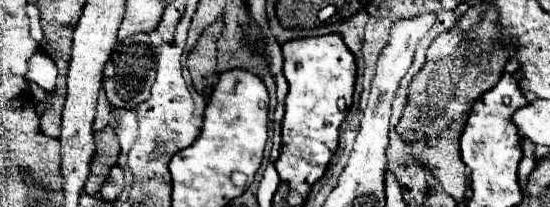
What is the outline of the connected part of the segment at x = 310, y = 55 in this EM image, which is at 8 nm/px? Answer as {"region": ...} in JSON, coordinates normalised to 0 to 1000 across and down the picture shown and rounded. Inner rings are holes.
{"region":[[[611,169],[524,198],[513,217],[513,266],[516,266],[513,343],[516,343],[516,372],[524,382],[524,459],[520,459],[520,517],[516,517],[516,575],[513,575],[513,729],[502,807],[516,884],[556,874],[571,894],[589,845],[604,749],[615,720],[615,614],[625,585],[629,536],[622,536],[611,507],[611,488],[625,478],[629,517],[636,517],[640,449],[644,449],[644,382],[647,382],[647,304],[644,304],[644,266],[636,266],[633,227]]]}

